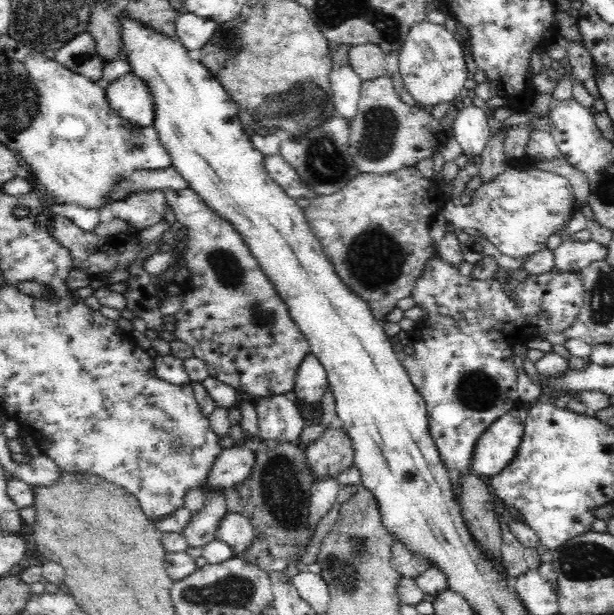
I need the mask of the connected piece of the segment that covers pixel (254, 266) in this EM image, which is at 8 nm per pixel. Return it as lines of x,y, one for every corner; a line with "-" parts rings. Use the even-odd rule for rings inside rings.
190,188
166,190
163,194
175,214
175,220
182,224
179,234
185,243
181,266
190,272
184,285
182,307
175,314
176,338
192,347
194,357
205,361
209,376
238,392
247,393
253,399
292,393
298,365
309,354
311,346
290,316
289,306
277,293
274,283
264,273
232,223
210,209

